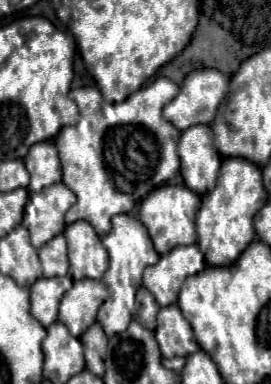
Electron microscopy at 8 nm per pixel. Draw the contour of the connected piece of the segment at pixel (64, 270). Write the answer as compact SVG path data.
M58 235L56 239L50 239L42 249L38 249L40 263L44 277L62 277L68 275L68 257L66 257L66 239L64 235Z

